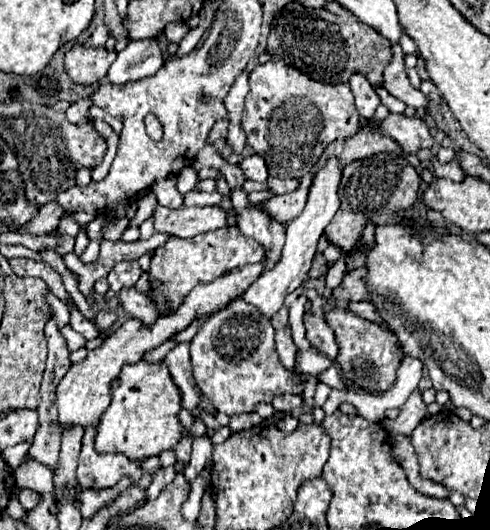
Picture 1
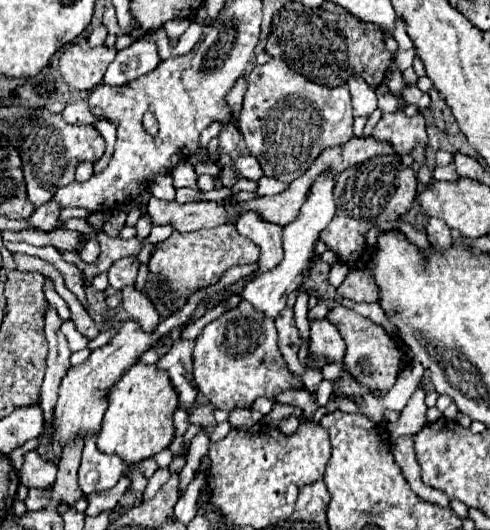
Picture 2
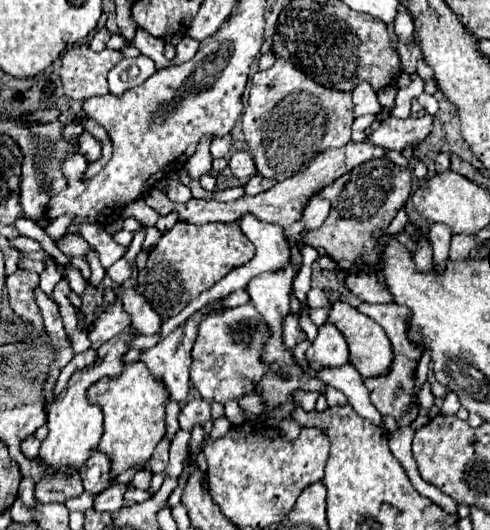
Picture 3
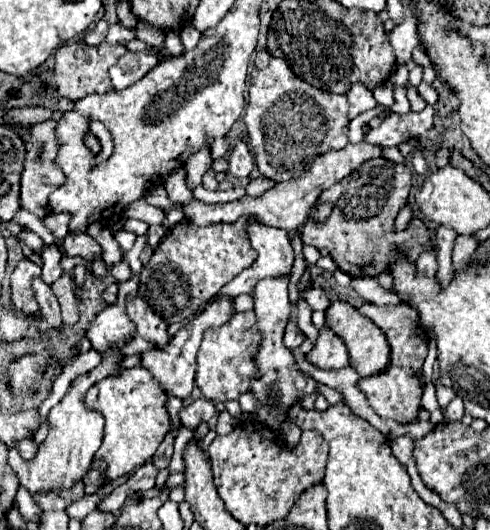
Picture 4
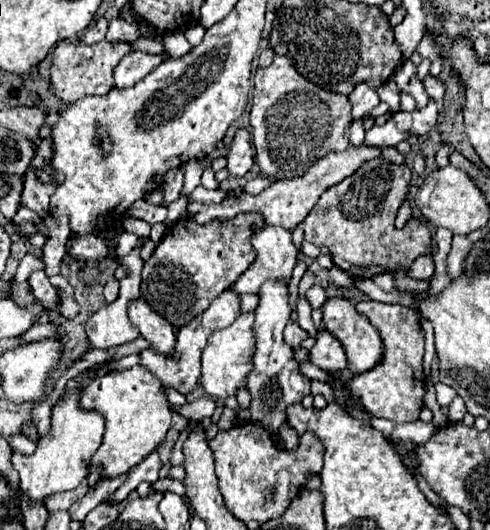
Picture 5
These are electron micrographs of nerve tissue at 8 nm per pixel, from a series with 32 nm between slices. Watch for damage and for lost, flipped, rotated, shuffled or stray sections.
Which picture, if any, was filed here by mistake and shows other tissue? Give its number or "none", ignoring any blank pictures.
none

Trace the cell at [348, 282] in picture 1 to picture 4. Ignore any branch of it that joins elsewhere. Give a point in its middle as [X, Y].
[368, 288]

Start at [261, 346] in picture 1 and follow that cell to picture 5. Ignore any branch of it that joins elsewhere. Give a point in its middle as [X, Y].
[228, 360]

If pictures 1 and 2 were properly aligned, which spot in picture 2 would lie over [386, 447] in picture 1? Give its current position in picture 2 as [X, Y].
[387, 450]

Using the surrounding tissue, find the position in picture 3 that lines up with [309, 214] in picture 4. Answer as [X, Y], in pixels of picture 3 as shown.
[306, 213]

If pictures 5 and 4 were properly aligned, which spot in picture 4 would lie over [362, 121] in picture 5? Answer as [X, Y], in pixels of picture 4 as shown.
[359, 122]

